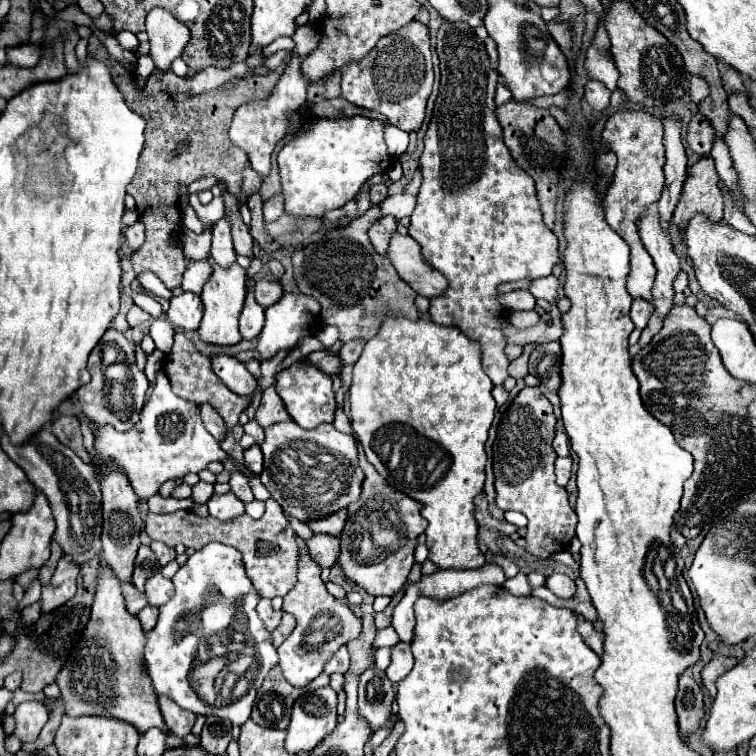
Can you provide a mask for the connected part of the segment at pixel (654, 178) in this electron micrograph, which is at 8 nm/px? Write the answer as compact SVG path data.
M638 109L638 111L618 111L610 115L606 121L606 127L602 131L604 141L610 145L612 153L618 157L618 165L614 171L614 179L606 191L604 207L606 207L606 221L626 243L630 245L630 273L628 273L628 289L632 297L642 297L652 301L650 287L654 283L656 267L652 263L652 257L642 245L636 221L646 213L646 207L652 203L658 203L662 197L662 191L666 187L664 183L664 143L662 143L664 125L658 117Z

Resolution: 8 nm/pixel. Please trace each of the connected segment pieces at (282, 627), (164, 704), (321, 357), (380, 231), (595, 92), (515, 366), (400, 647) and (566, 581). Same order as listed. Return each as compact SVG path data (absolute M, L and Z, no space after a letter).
M282 613L282 621L280 621L280 625L272 631L272 643L278 647L278 645L292 633L294 625L296 625L296 619L294 619L292 615L288 615L288 613Z
M162 695L160 697L160 709L162 709L162 715L166 719L166 725L174 731L174 735L178 737L186 737L190 731L192 731L192 725L194 725L194 713L192 711L186 711L186 709L180 709L170 697Z
M322 349L322 351L318 351L318 353L308 355L308 361L314 363L316 367L320 367L324 373L328 373L328 375L332 375L332 377L340 377L340 373L342 373L342 365L338 365L338 363L340 363L338 351L332 353L330 349Z
M380 219L378 223L374 223L370 227L368 235L370 235L372 245L378 253L382 253L382 255L388 253L388 245L390 245L390 239L396 233L396 229L398 229L398 223L394 223L394 221L388 223L388 219Z
M588 79L588 83L586 83L584 89L586 89L584 97L586 97L586 101L588 101L588 105L592 109L604 111L608 107L608 103L610 103L610 91L608 91L608 87L602 81Z
M531 343L524 346L523 354L516 360L512 361L508 367L508 374L515 378L524 378L528 374L528 359L533 351L535 344Z
M398 642L398 645L393 646L392 649L392 663L390 667L386 669L386 675L392 683L398 683L402 681L412 665L414 665L414 657L412 657L412 649L410 649L410 643Z
M554 573L546 579L546 587L556 595L556 597L562 597L562 599L572 599L574 593L576 593L576 585L574 581L568 577L568 575L562 575L562 573Z

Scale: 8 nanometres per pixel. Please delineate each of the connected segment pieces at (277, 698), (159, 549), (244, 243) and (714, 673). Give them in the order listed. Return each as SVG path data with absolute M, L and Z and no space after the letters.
M272 667L266 675L262 687L258 689L254 707L252 707L252 721L262 727L286 729L290 723L290 711L294 701L304 693L304 689L292 687L284 677L280 667Z
M153 541L150 544L150 548L152 549L152 551L154 551L161 567L166 566L169 562L173 561L177 556L173 548L166 546L162 542Z
M226 193L226 217L232 223L232 237L234 237L236 253L244 255L244 257L252 257L254 239L252 239L248 227L242 223L242 217L238 213L238 207L236 207L236 199L232 195L228 195L228 193Z
M714 657L704 669L702 669L702 683L704 687L710 691L710 695L716 695L716 679L720 675L724 675L726 671L730 671L738 661L734 657Z

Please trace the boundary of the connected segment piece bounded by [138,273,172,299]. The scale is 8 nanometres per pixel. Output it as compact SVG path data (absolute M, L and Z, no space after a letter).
M142 273L142 275L138 277L138 281L140 281L142 287L144 287L146 291L150 291L152 295L164 297L164 299L172 299L172 291L166 289L166 287L162 285L162 281L160 281L154 273Z

